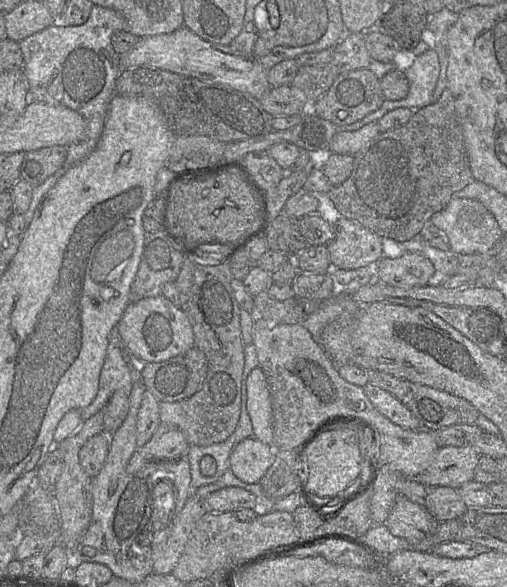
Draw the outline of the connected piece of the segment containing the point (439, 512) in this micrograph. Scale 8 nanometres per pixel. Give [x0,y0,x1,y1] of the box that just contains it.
[425,487,468,522]

